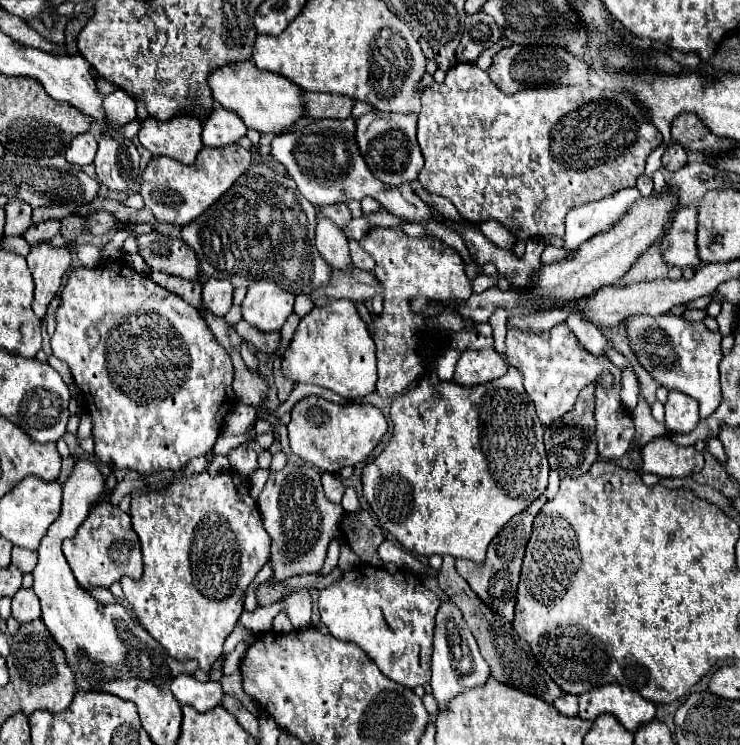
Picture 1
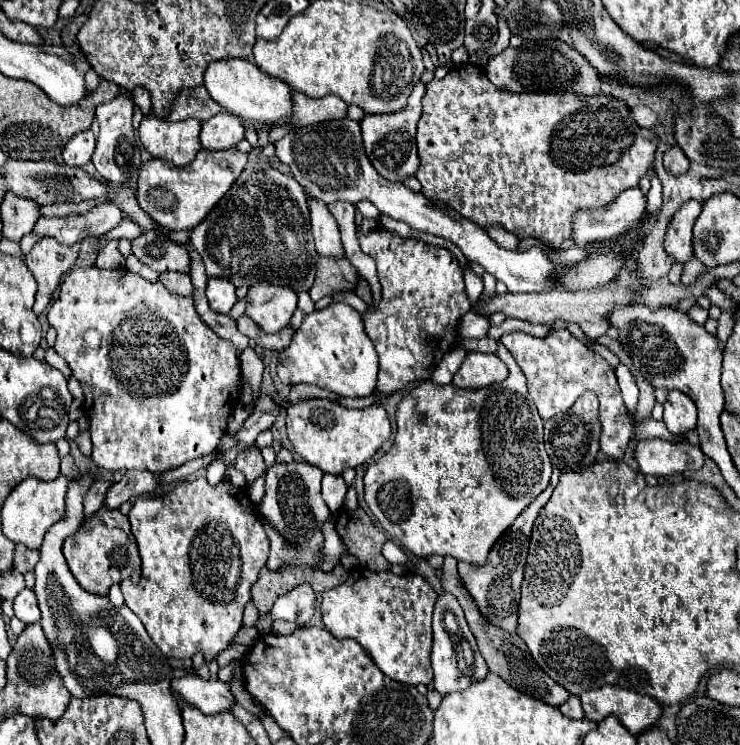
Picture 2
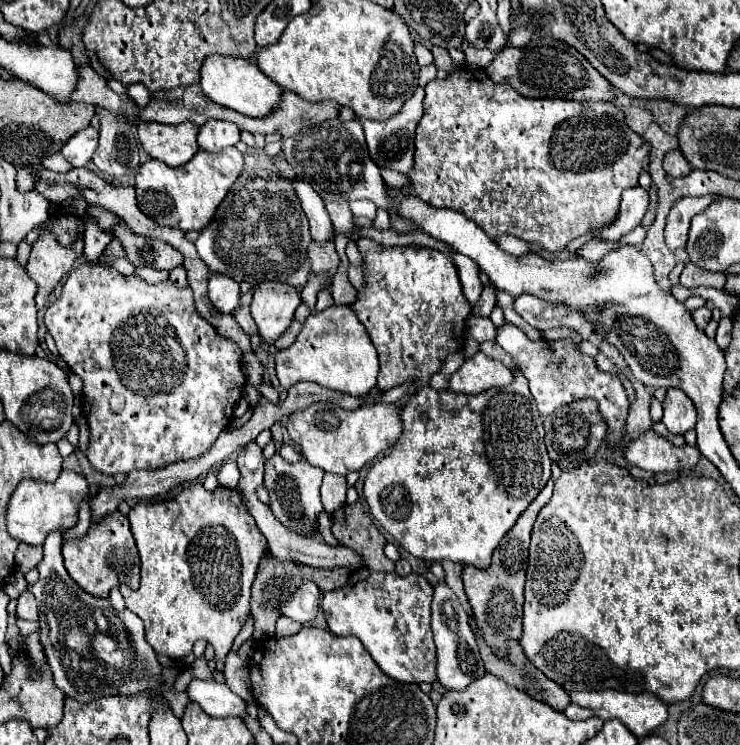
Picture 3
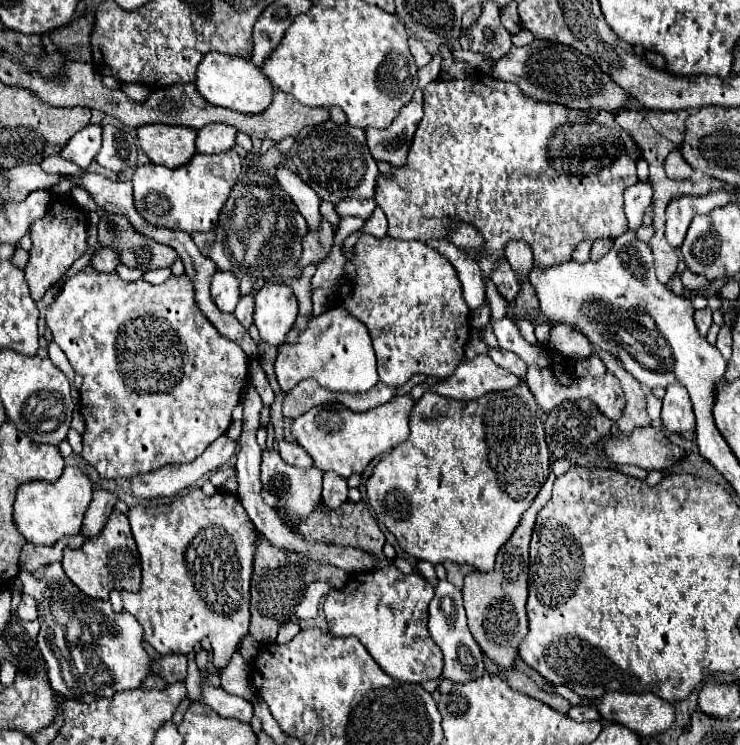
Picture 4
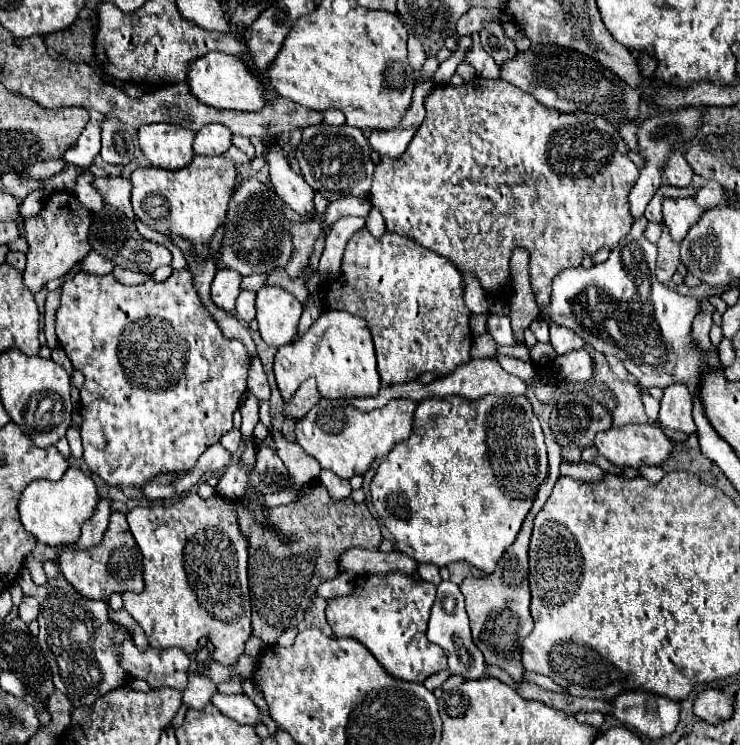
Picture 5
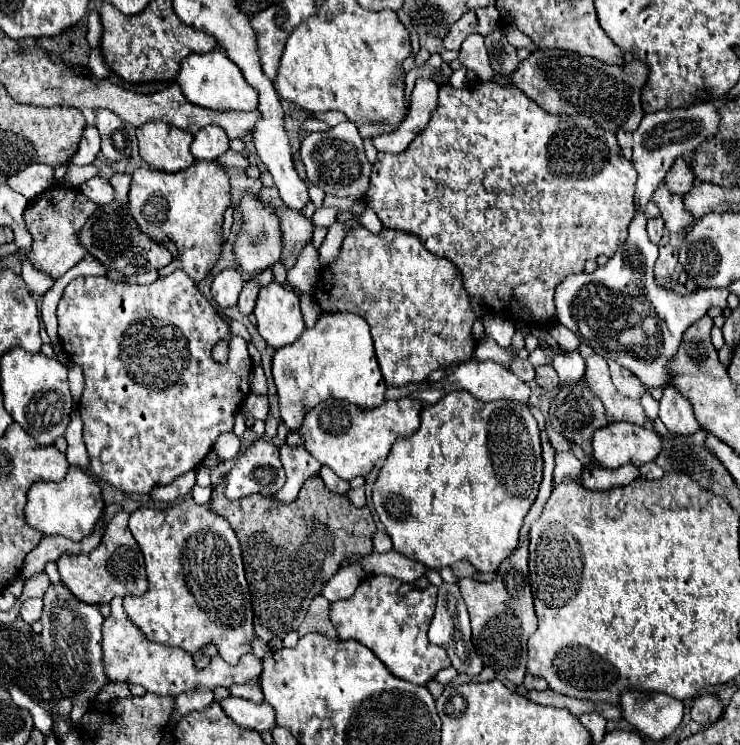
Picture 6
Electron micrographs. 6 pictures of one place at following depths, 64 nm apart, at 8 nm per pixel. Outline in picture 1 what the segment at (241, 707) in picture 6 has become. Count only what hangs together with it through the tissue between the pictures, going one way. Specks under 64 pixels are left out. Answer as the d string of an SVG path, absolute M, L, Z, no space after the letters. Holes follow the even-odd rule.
M180 674L172 680L170 690L174 694L174 698L184 706L184 704L192 704L198 712L206 712L214 706L220 706L220 700L224 696L222 686L218 682L198 682L194 680L190 674Z

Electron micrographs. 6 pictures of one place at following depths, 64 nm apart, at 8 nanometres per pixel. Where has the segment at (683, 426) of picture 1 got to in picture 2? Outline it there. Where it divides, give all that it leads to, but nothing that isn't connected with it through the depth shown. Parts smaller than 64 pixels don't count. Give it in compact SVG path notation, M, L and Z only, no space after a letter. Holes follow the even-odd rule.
M670 390L664 404L664 422L672 434L686 434L696 428L696 404L680 390Z

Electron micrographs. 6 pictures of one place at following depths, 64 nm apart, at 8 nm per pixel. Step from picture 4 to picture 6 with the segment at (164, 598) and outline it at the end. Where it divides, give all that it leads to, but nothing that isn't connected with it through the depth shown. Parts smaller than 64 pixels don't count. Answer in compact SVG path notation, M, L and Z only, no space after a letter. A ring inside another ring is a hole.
M186 498L184 502L166 510L134 510L130 514L130 530L144 554L148 590L144 596L124 598L124 610L128 618L152 642L160 642L164 646L178 646L190 654L196 654L206 644L214 644L218 656L222 656L228 664L238 664L240 656L250 652L250 642L254 638L254 614L248 582L244 576L240 542L228 520L212 512L208 504L198 506L192 498Z

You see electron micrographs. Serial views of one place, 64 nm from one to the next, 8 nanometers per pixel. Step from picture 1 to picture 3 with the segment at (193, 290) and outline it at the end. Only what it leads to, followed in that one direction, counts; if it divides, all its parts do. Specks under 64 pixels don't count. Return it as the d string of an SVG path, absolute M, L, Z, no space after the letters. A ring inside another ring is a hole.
M178 266L178 268L170 270L168 280L170 280L176 288L180 288L180 286L188 286L188 280L186 280L186 270L184 270L182 266Z

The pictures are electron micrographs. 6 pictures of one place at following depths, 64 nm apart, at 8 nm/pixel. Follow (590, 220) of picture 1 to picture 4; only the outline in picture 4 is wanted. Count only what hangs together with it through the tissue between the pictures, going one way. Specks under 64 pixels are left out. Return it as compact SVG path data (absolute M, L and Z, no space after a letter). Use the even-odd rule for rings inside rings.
M638 182L624 192L624 212L628 220L628 230L636 230L642 224L644 212L652 204L652 186L648 182Z

